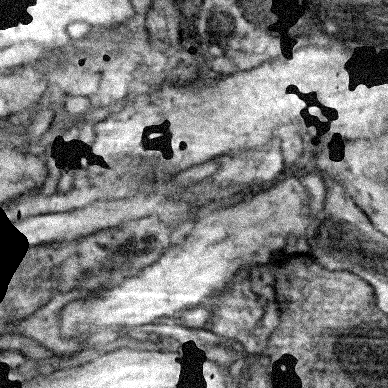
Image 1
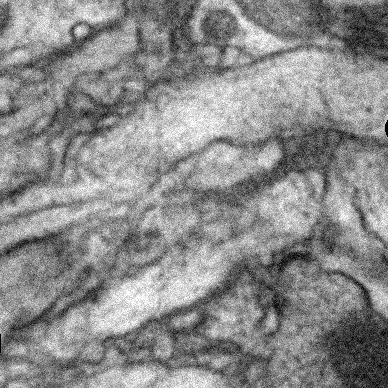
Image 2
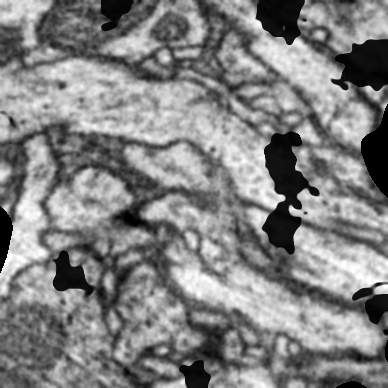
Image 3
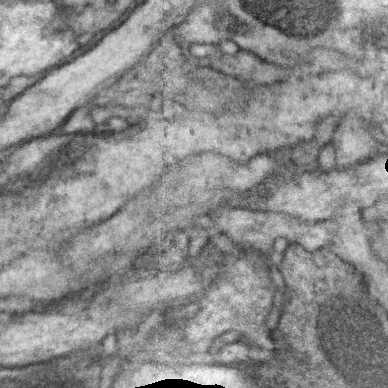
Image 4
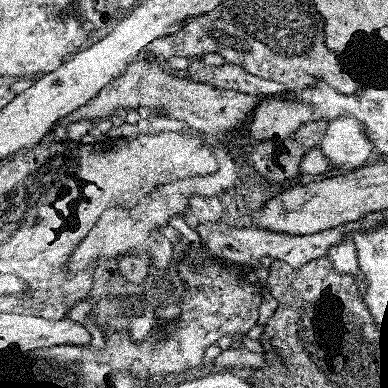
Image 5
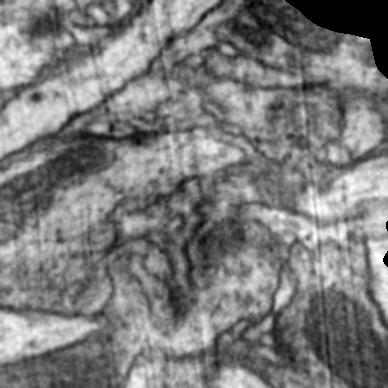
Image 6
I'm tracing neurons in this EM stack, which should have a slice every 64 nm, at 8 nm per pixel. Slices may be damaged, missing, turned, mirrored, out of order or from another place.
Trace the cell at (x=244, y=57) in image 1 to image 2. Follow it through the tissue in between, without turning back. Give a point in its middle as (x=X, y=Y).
(x=232, y=59)

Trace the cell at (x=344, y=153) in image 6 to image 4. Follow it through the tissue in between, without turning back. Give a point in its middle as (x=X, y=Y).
(x=326, y=157)

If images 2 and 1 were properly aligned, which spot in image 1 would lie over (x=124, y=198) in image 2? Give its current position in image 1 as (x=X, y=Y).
(x=119, y=207)

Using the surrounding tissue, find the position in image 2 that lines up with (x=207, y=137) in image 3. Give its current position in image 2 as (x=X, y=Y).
(x=180, y=134)

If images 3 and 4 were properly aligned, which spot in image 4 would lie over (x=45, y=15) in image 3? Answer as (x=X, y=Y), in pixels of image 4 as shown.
(x=328, y=0)

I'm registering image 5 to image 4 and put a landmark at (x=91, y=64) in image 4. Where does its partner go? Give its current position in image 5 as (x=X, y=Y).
(x=104, y=52)

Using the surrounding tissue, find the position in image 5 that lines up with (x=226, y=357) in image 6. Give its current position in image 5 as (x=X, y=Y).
(x=213, y=369)

